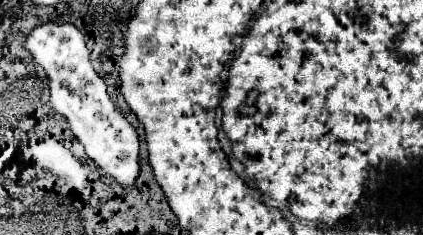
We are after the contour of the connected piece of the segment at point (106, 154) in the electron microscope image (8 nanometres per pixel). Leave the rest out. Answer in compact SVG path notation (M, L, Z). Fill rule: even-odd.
M48 21L34 27L26 35L24 49L34 57L34 63L46 71L50 81L52 109L68 119L72 133L84 145L88 157L96 161L106 175L122 183L122 187L134 185L138 175L138 133L110 101L104 79L100 79L90 63L90 51L86 49L84 33L72 23Z

